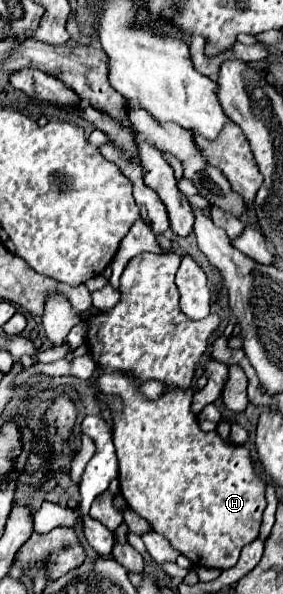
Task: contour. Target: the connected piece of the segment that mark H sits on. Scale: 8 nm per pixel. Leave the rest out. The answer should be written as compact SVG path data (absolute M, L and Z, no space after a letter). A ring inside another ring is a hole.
M143 253L131 259L121 275L119 303L109 311L101 311L85 319L85 345L89 347L89 355L101 369L101 375L97 379L99 389L105 395L117 395L123 401L121 413L111 415L123 499L153 527L153 531L165 535L169 543L191 561L191 565L229 569L237 563L241 549L247 543L255 541L259 535L261 517L267 505L265 483L255 471L251 453L245 447L225 445L221 437L217 437L217 433L201 431L197 415L191 411L193 375L221 319L217 313L209 313L205 319L193 321L181 311L179 291L173 281L179 263L181 257L177 257L175 253ZM145 381L161 381L165 385L165 393L159 399L143 397L139 393L139 387Z

